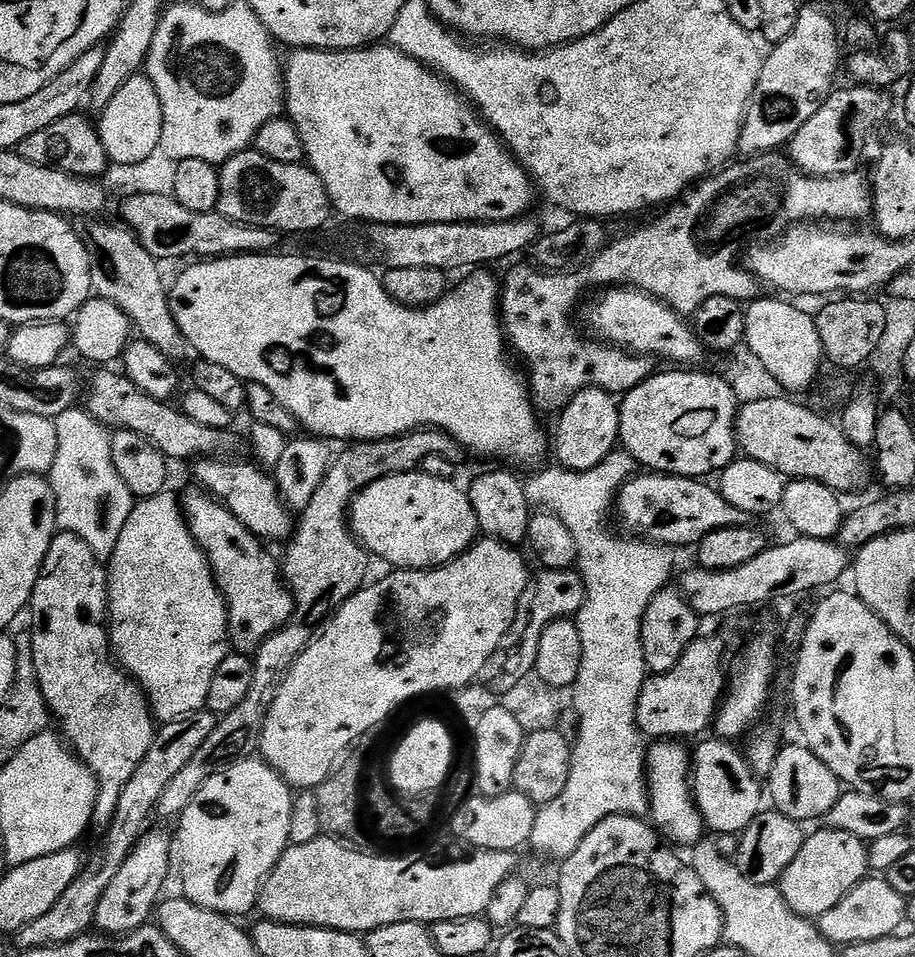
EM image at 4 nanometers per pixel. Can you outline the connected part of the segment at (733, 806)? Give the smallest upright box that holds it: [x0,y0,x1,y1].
[691,738,762,837]

